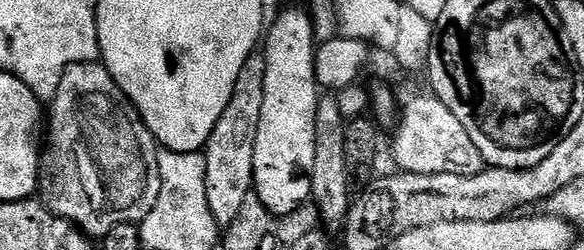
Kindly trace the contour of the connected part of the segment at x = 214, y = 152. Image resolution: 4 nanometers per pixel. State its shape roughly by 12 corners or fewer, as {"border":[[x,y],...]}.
{"border":[[265,55],[244,62],[204,149],[220,226],[252,193]]}

